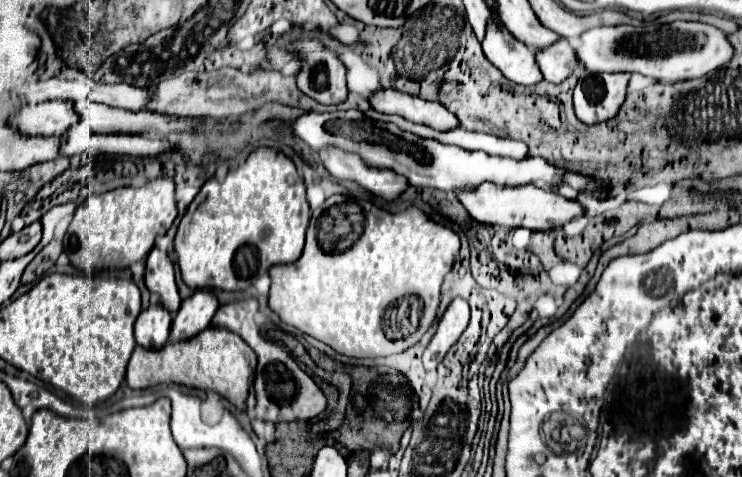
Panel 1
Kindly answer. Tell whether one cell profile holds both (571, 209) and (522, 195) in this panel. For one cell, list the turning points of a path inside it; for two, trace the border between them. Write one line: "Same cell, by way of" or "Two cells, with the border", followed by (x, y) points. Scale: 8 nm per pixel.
Same cell, by way of (525, 198)

